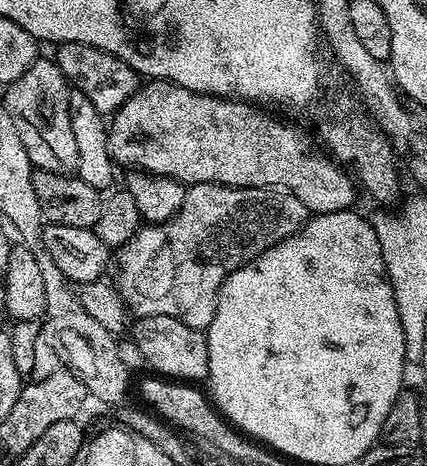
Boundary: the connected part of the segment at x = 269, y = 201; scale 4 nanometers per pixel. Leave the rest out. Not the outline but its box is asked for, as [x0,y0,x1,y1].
[118,182,310,331]

